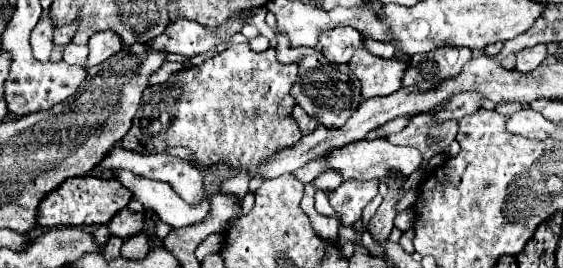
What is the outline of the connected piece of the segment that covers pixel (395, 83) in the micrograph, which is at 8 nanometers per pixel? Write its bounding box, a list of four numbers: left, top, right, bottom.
[349,45,405,97]

